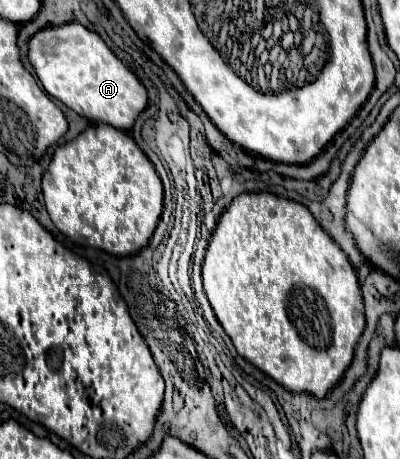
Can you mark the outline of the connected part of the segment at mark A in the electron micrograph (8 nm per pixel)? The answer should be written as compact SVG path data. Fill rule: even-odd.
M78 22L38 30L28 42L28 62L34 66L38 80L50 96L92 122L130 130L138 114L148 104L146 88L138 78L122 64L120 58L114 56L96 32Z

